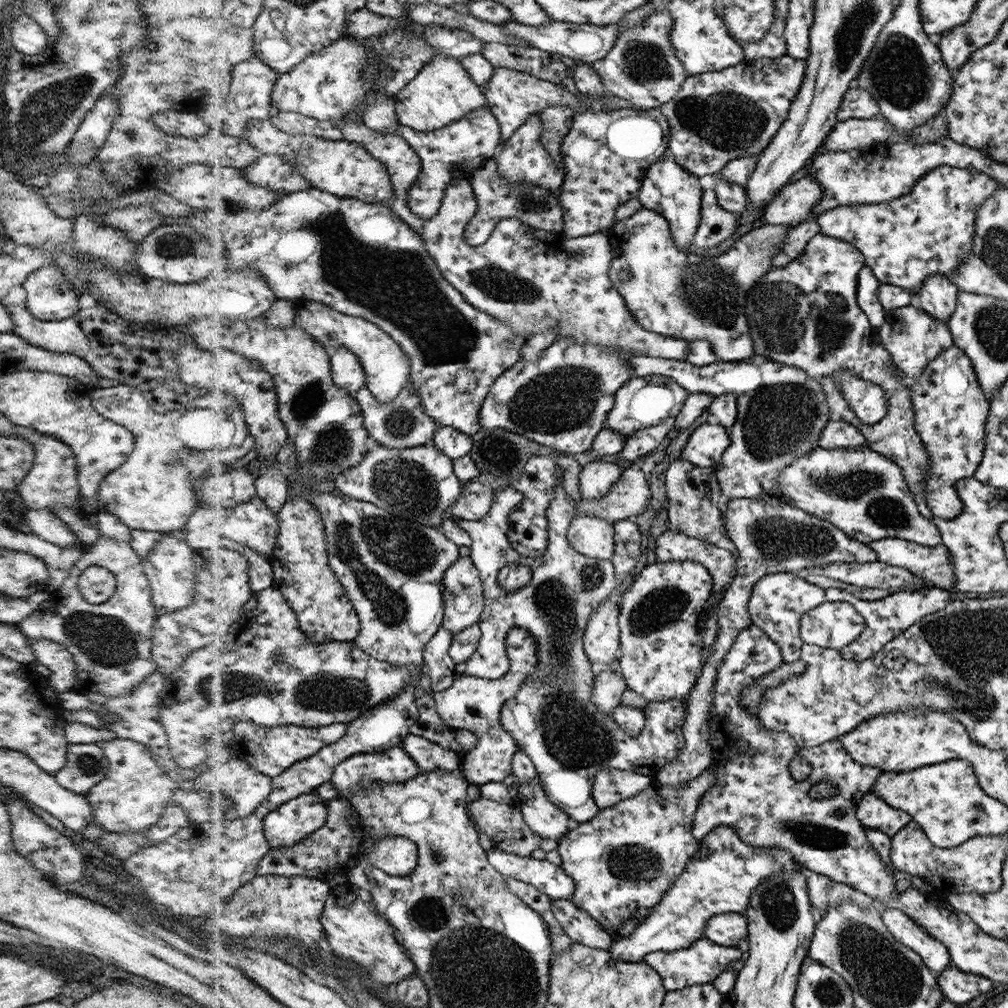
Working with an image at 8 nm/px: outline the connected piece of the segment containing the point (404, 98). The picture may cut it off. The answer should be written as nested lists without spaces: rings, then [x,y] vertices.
[[[439,53],[436,60],[424,69],[416,80],[395,97],[398,104],[398,116],[402,125],[408,125],[420,132],[436,132],[446,126],[459,121],[473,110],[487,105],[487,96],[468,74],[460,60]]]

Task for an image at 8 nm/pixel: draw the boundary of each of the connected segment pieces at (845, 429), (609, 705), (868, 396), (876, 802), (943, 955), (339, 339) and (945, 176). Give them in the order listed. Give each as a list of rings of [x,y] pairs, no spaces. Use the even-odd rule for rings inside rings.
[[[832,420],[828,422],[818,441],[819,448],[828,450],[860,448],[866,445],[866,440],[858,428],[852,424]]]
[[[614,670],[602,671],[598,674],[592,690],[592,699],[596,706],[604,712],[611,714],[620,705],[622,693],[627,689],[624,677],[619,671]]]
[[[846,370],[838,371],[834,378],[851,409],[864,423],[876,424],[887,416],[890,402],[882,386],[863,380],[856,374],[847,373]]]
[[[866,794],[859,802],[858,818],[864,828],[887,832],[893,836],[906,829],[915,819],[904,810],[897,810],[874,794]]]
[[[888,907],[882,912],[882,919],[894,939],[919,954],[936,974],[952,965],[948,947],[928,934],[928,931],[919,926],[905,910]]]
[[[304,300],[303,310],[298,314],[296,324],[305,328],[312,338],[316,338],[328,348],[330,354],[342,348],[350,348],[350,351],[362,357],[363,366],[368,374],[368,388],[380,399],[380,401],[392,402],[400,396],[400,393],[411,382],[413,363],[410,353],[402,347],[386,330],[366,318],[358,318],[343,314],[328,303]]]
[[[940,165],[914,186],[907,195],[888,201],[886,204],[852,204],[828,210],[816,218],[822,234],[832,238],[843,239],[853,243],[865,256],[865,263],[879,278],[881,284],[899,286],[912,294],[923,288],[924,281],[934,273],[953,280],[956,269],[963,264],[968,253],[975,244],[977,210],[979,206],[996,193],[998,182],[988,174],[976,169],[961,169],[948,165]]]

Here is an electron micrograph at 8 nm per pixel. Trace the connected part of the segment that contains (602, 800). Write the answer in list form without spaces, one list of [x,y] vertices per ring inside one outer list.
[[[609,768],[596,774],[594,783],[592,795],[601,811],[637,796],[642,790],[650,790],[655,779],[632,771]]]

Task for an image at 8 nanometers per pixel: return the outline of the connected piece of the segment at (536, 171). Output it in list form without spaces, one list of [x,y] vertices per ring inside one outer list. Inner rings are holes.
[[[540,110],[540,112],[532,114],[532,117],[528,118],[520,129],[516,129],[514,136],[500,144],[494,158],[499,163],[500,174],[508,180],[510,186],[522,184],[522,182],[532,182],[534,186],[544,186],[544,190],[552,190],[552,192],[560,190],[565,172],[551,157],[543,142],[543,134],[543,115]]]

